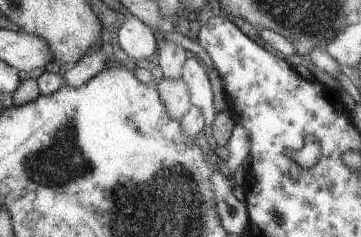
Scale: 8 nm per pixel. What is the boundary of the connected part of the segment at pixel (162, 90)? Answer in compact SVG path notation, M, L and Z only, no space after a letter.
M162 77L155 84L155 87L158 97L164 104L164 111L168 114L169 118L181 118L189 110L189 107L192 106L188 90L181 77L177 77L176 79Z

